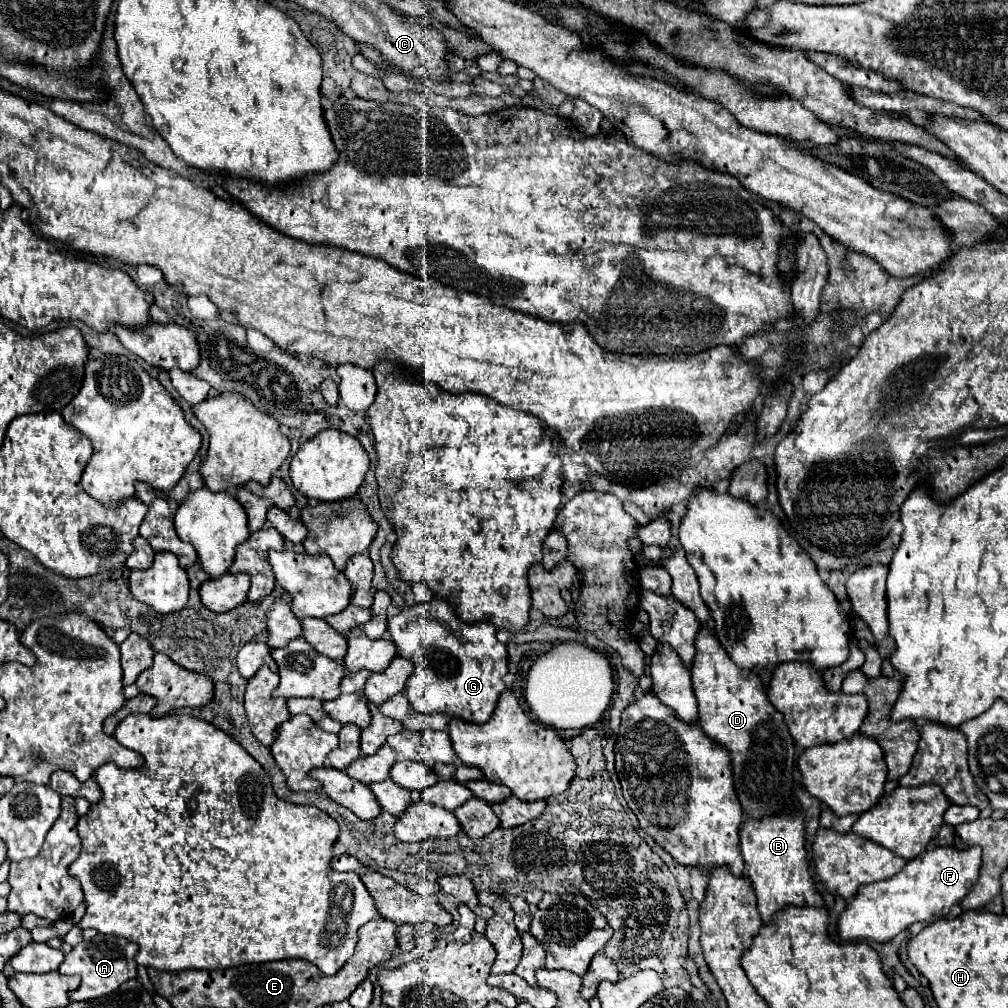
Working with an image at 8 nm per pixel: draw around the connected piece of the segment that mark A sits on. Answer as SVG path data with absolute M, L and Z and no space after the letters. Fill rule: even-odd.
M96 934L92 940L84 940L78 946L74 946L72 952L64 956L64 962L58 968L60 974L78 974L82 978L82 984L74 992L70 992L68 998L72 1002L100 998L114 992L122 982L136 978L136 970L138 970L138 964L134 962L136 952L138 948L136 944L132 944L132 940L104 936L104 934Z

